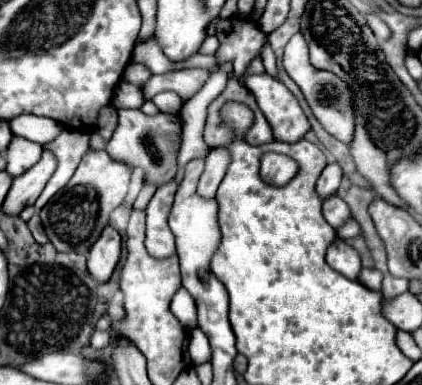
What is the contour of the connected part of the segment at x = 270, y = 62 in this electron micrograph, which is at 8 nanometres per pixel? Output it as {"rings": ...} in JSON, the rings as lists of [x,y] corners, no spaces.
{"rings":[[[266,44],[264,48],[262,48],[262,64],[264,64],[264,70],[266,70],[266,74],[268,76],[272,76],[272,78],[278,78],[278,68],[276,68],[276,56],[274,56],[274,52],[272,52],[272,48]]]}

